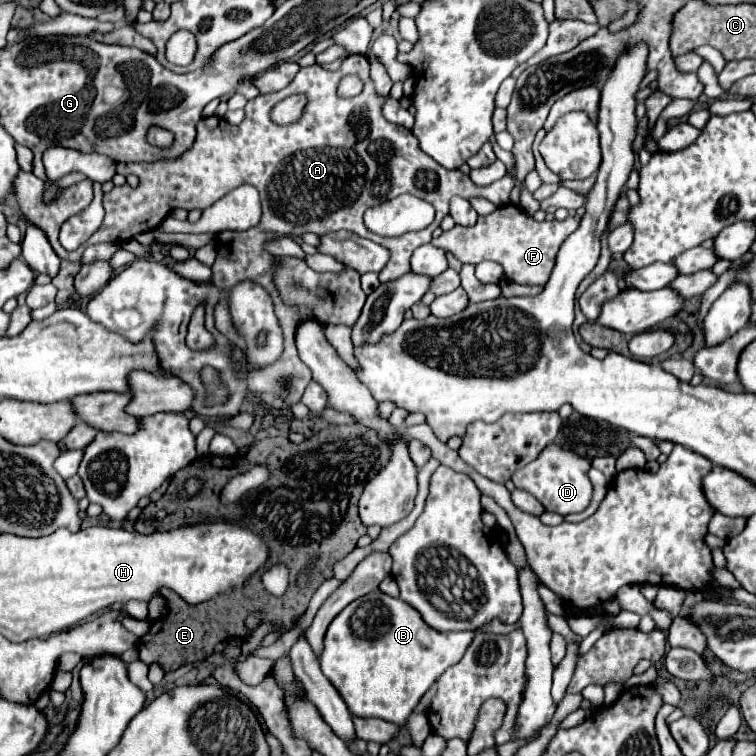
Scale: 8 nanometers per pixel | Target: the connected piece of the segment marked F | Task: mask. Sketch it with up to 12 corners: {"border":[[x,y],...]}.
{"border":[[516,205],[456,225],[434,245],[546,285],[578,215],[538,223]]}

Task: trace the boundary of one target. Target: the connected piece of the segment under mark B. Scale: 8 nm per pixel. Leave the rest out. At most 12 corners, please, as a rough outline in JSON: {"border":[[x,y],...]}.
{"border":[[382,591],[330,623],[322,673],[354,717],[405,727],[476,633]]}

